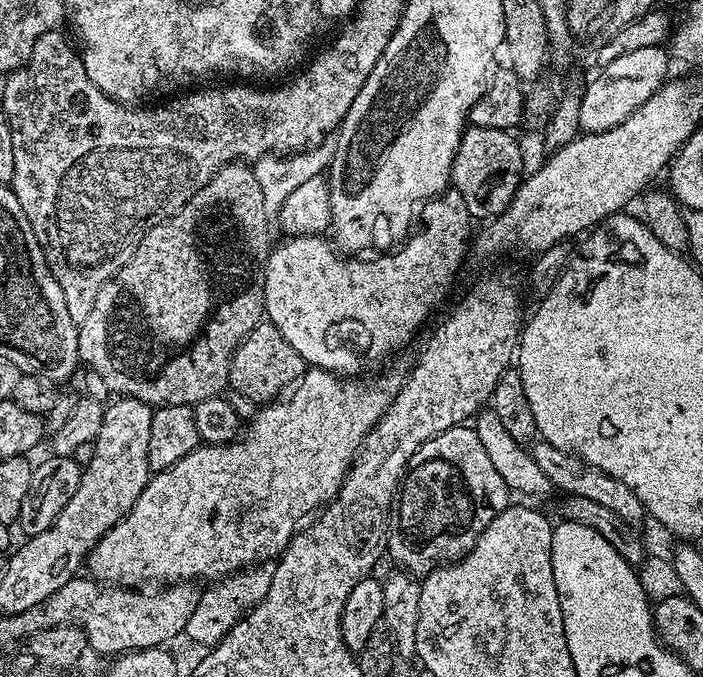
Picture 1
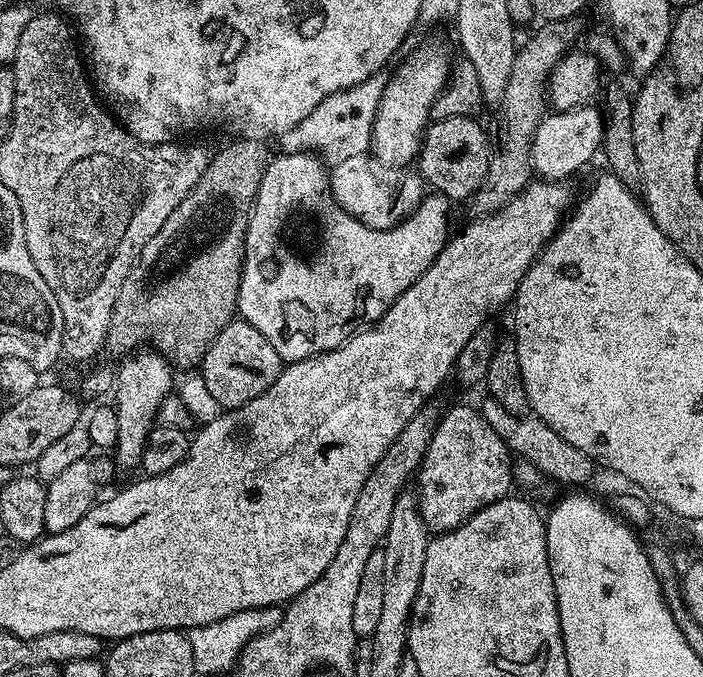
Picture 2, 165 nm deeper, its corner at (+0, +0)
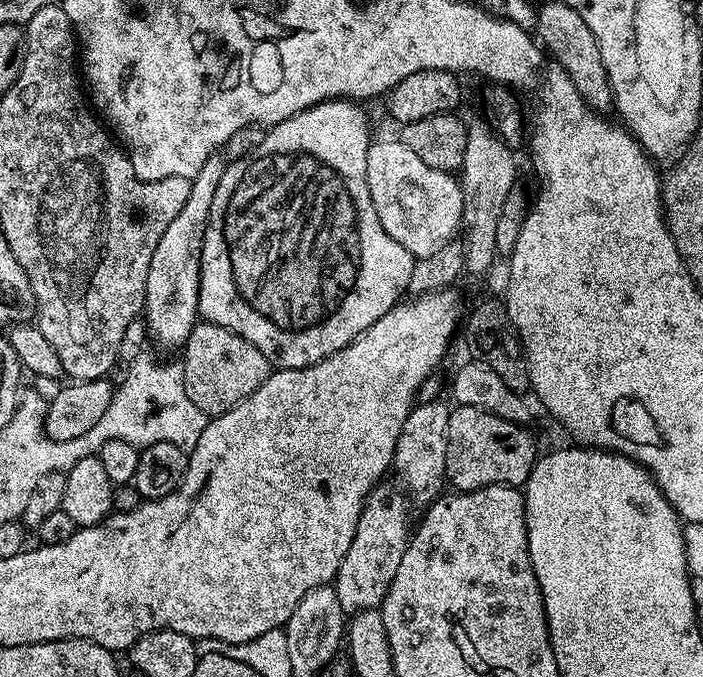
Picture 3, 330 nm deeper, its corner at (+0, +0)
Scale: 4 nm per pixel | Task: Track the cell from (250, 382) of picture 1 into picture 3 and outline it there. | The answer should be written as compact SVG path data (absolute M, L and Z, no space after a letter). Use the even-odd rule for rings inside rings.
M197 322L188 343L182 349L182 355L184 355L182 357L184 384L188 388L190 398L194 406L198 406L198 410L202 410L209 418L221 416L223 412L228 412L234 406L238 406L247 396L254 394L254 390L258 390L258 386L262 386L262 382L266 382L270 374L268 360L262 354L262 350L258 350L258 346L246 342L246 338L217 324Z

